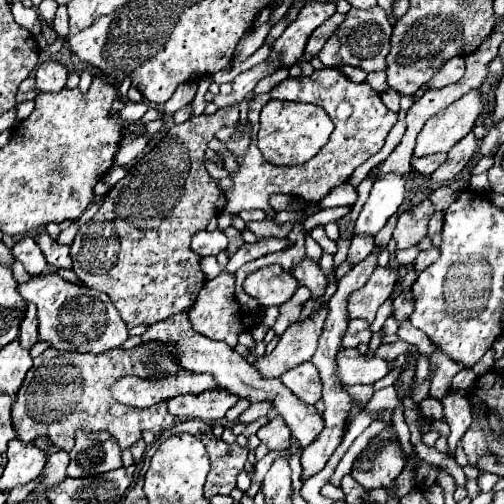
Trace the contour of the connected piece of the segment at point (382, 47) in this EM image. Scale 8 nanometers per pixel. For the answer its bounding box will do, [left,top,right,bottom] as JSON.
[318,7,392,71]

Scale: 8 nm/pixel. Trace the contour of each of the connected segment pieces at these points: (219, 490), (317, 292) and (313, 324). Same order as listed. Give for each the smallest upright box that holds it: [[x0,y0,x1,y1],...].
[[186,421,246,497],[292,257,328,299],[254,307,328,379]]

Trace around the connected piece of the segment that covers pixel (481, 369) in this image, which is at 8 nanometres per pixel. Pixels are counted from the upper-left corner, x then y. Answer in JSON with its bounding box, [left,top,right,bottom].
[472,349,494,377]

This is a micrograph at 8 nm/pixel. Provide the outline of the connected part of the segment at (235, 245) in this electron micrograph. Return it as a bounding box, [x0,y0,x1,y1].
[224,227,244,255]

